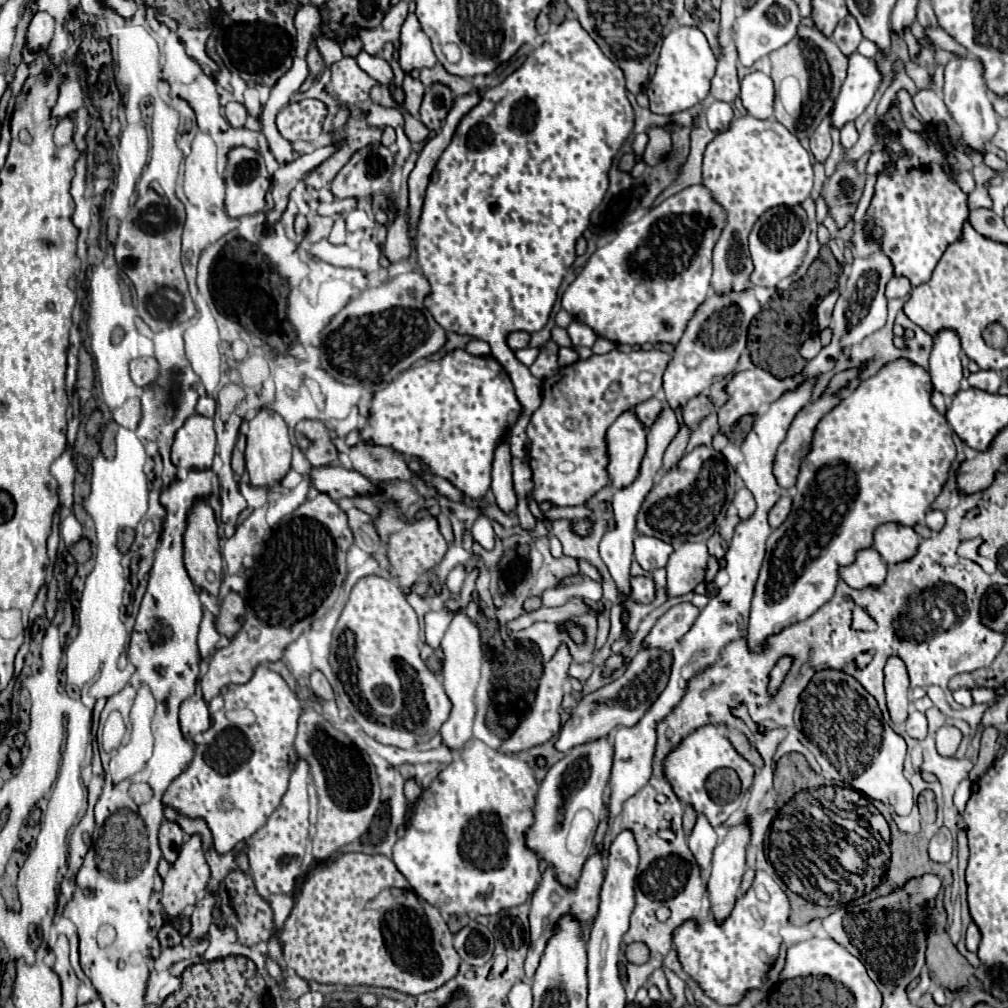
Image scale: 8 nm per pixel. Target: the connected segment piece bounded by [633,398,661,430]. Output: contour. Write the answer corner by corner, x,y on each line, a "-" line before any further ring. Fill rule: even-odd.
651,398
647,402
641,402
633,408
633,414
639,418
639,422
645,426
645,430
651,426
651,422
655,422
655,414
659,414
661,410
661,400

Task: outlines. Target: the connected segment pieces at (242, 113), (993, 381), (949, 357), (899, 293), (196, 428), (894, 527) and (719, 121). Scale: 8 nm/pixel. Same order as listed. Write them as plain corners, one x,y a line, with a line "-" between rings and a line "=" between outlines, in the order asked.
229,102
229,104
225,106
225,112
227,112
227,120
231,122
231,126
239,128
239,126
245,124
247,110
245,110
243,104
239,104
239,102
=
979,370
979,372
971,374
967,380
973,388
979,388
979,390
985,390
991,394
997,394
997,390
1001,386
1001,376
995,370
=
939,330
933,334
933,348
929,354
929,374
933,388
943,396
953,398
959,392
959,382
963,378
963,368
959,362
961,342
955,330
=
895,276
895,278
891,278
891,282
887,284
887,290
885,290
885,294
887,294
887,298
891,300
891,298
903,298
903,296
907,296
911,292
911,282
905,278
905,276
=
193,414
177,432
173,442
171,460
177,468
209,470
215,456
215,430
213,420
=
887,522
875,528
873,548
883,556
887,564
895,564
895,562
903,562
903,558
911,558
917,546
919,546
919,536
909,526
=
713,100
705,108
705,120
707,120
707,124
709,124
709,128
713,132
725,130
731,124
731,120
733,120
733,108
731,108
731,104
721,102
721,100

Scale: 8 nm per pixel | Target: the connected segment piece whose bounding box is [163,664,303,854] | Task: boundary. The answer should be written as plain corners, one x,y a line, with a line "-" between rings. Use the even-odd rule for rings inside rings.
265,664
257,666
253,672
251,680
245,684
231,684
229,692
225,694
225,708
213,714
213,724
207,732
203,732
203,742
195,746
195,758
191,764
169,784
163,802
167,806
177,808
181,814
189,818
203,818
207,826
213,832
215,840
215,850
219,854
225,854
235,848
237,842
247,840
267,818
275,812
279,806
287,784
289,776
297,764
297,754
293,748
295,732
297,732
297,720
301,716
301,702
297,700
295,692
289,690
287,682
273,670
269,670
-
231,708
251,708
257,716
257,722
249,728
235,728
227,722
225,712

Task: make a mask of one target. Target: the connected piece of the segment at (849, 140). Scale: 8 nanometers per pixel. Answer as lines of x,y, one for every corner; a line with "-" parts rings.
847,122
843,128
841,128
841,144
845,148
851,148
859,138
859,132
855,128
855,122

